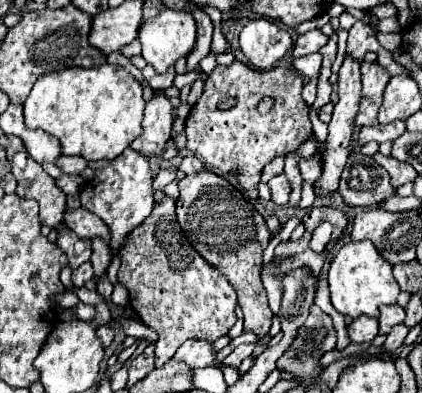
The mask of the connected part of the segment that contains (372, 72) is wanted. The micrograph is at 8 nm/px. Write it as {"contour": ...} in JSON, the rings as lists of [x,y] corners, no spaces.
{"contour":[[[362,63],[362,101],[356,117],[358,129],[366,125],[378,125],[376,115],[388,81],[390,81],[390,73],[386,67],[378,63]]]}

